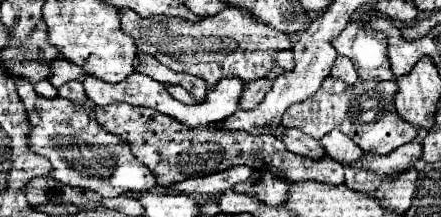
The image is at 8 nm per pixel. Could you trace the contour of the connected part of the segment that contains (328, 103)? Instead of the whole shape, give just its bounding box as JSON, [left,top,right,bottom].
[281,75,417,155]

